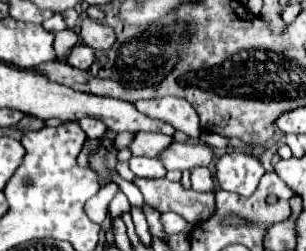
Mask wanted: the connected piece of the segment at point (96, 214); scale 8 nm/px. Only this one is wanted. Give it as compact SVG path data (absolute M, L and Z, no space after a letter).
M109 183L105 187L99 189L99 193L87 201L87 215L95 221L95 223L103 223L109 215L109 203L111 199L117 195L119 187L115 187L115 183Z

